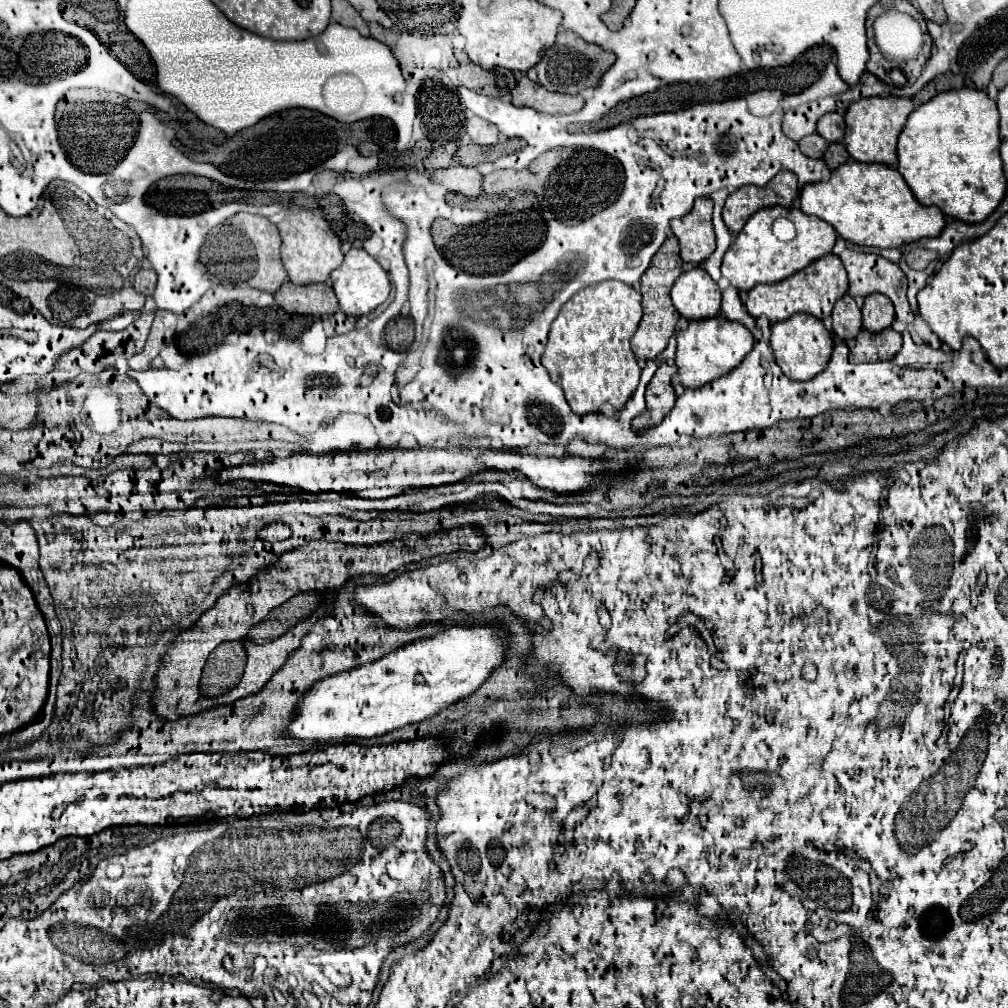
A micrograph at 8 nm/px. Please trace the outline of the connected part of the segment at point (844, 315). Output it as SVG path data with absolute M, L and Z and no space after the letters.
M844 294L832 310L832 332L840 340L852 340L862 328L862 314L852 296Z

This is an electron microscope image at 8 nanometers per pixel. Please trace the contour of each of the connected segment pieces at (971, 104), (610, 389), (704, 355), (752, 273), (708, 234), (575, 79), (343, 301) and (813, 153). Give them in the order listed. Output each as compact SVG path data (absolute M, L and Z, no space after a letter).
M978 88L948 90L908 116L898 138L898 172L920 204L938 206L962 222L982 222L996 210L1006 192L998 146L996 102Z
M606 280L576 292L552 322L542 366L564 390L564 396L576 414L598 412L604 404L622 410L626 400L634 394L640 382L640 366L630 348L630 338L642 318L640 302L642 296L632 286L618 280Z
M724 316L692 320L686 330L676 332L676 366L678 372L672 378L672 384L682 384L686 388L700 388L736 368L744 356L752 350L754 338L752 332L740 324L726 320Z
M762 208L748 218L744 230L738 232L736 240L724 254L722 276L728 284L744 292L756 284L774 284L792 276L824 254L830 254L836 238L836 230L818 216L808 216L798 208Z
M696 198L692 212L670 222L674 236L680 242L680 258L684 262L700 264L716 248L712 228L712 200Z
M562 30L556 36L554 46L550 46L544 54L544 58L536 64L536 72L538 72L538 82L552 90L552 92L566 92L566 94L578 94L588 86L596 86L600 76L614 64L616 56L612 52L602 50L596 44L590 44L586 40L582 40L580 36L576 36L574 32Z
M352 246L346 256L344 256L344 262L340 268L336 268L332 274L330 274L330 282L332 282L332 288L336 292L336 298L340 302L340 310L348 316L356 316L360 318L362 314L368 314L372 312L376 306L380 306L388 294L390 294L390 280L388 280L388 274L386 270L378 264L378 260L374 256L370 256L364 248L356 248Z
M818 134L804 136L798 144L800 144L802 154L806 154L810 158L822 158L822 154L826 152L826 146L828 146L828 142L824 138L820 138Z

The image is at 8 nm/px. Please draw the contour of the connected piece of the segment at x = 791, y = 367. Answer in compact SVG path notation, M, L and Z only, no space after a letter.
M794 314L788 320L772 324L772 336L770 346L776 356L776 364L782 368L782 372L792 380L808 380L814 378L818 372L822 372L830 360L832 354L832 334L826 330L822 320L818 320L812 314Z

